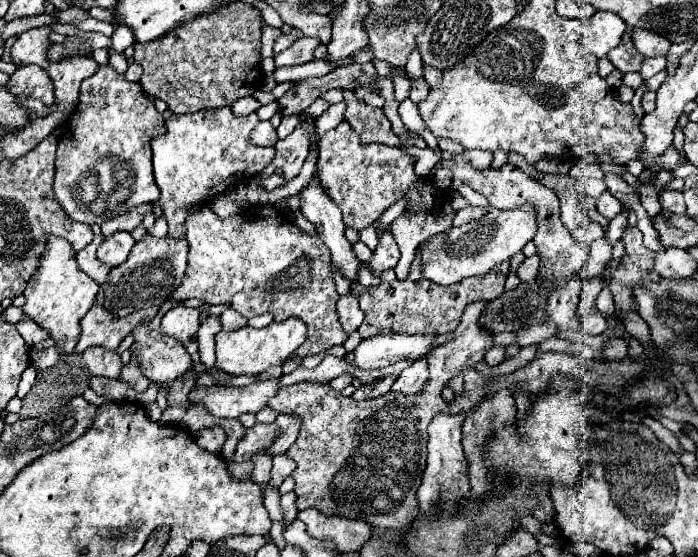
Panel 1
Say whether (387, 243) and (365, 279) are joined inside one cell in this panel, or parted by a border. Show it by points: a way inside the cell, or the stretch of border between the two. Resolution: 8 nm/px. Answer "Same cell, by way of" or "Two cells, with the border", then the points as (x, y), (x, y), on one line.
Two cells, with the border (367, 263), (367, 268), (369, 268), (369, 270), (371, 270), (373, 274), (376, 274), (377, 276), (381, 277)

